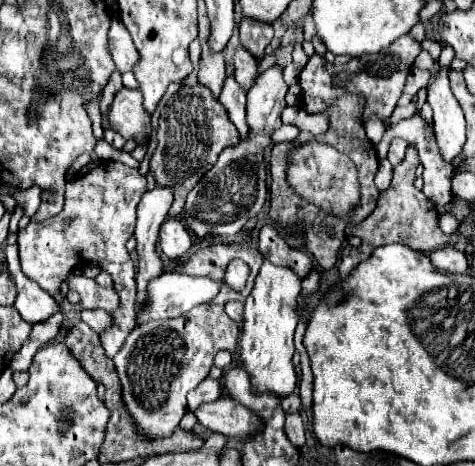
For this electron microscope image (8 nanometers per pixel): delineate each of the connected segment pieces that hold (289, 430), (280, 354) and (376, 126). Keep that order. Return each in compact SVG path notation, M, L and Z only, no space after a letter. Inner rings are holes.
M294 412L294 414L286 414L284 432L286 432L288 440L290 440L296 448L304 446L304 424L302 424L302 418L300 418L298 412Z
M266 260L256 276L256 282L254 282L250 296L246 298L242 336L238 342L238 362L248 372L254 394L272 392L272 394L282 398L282 396L292 394L296 388L298 378L296 378L296 372L292 366L292 354L294 354L294 328L298 324L298 304L296 302L298 302L300 290L302 290L302 280L290 268L274 266L274 264L268 264L268 260Z
M370 116L370 118L366 120L366 136L368 136L368 140L370 140L372 144L378 144L380 138L382 138L382 132L384 132L384 124L382 124L378 118Z

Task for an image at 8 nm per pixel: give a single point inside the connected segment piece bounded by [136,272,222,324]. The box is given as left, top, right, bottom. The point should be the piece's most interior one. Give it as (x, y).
(170, 295)

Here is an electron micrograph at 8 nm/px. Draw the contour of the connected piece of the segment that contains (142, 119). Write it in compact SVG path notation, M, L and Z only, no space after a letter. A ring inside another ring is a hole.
M122 88L110 106L108 112L110 124L126 140L136 140L138 146L148 146L152 140L152 122L150 114L142 106L142 96L138 90Z

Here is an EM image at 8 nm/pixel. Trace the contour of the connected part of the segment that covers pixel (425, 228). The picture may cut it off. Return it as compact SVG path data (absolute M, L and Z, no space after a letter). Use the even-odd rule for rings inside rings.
M410 146L406 152L406 158L394 166L394 178L392 182L396 182L396 186L390 186L386 192L380 194L378 198L378 206L374 208L374 212L362 220L360 224L356 224L354 228L350 226L346 232L348 236L360 236L362 244L358 248L344 248L342 250L342 260L338 266L340 278L348 278L350 272L364 260L368 260L372 256L372 252L378 246L384 244L392 244L392 242L400 242L406 244L414 250L420 252L432 252L436 248L444 248L450 242L450 236L446 236L440 228L438 228L438 212L436 206L420 192L414 188L414 172L418 166L418 152Z

